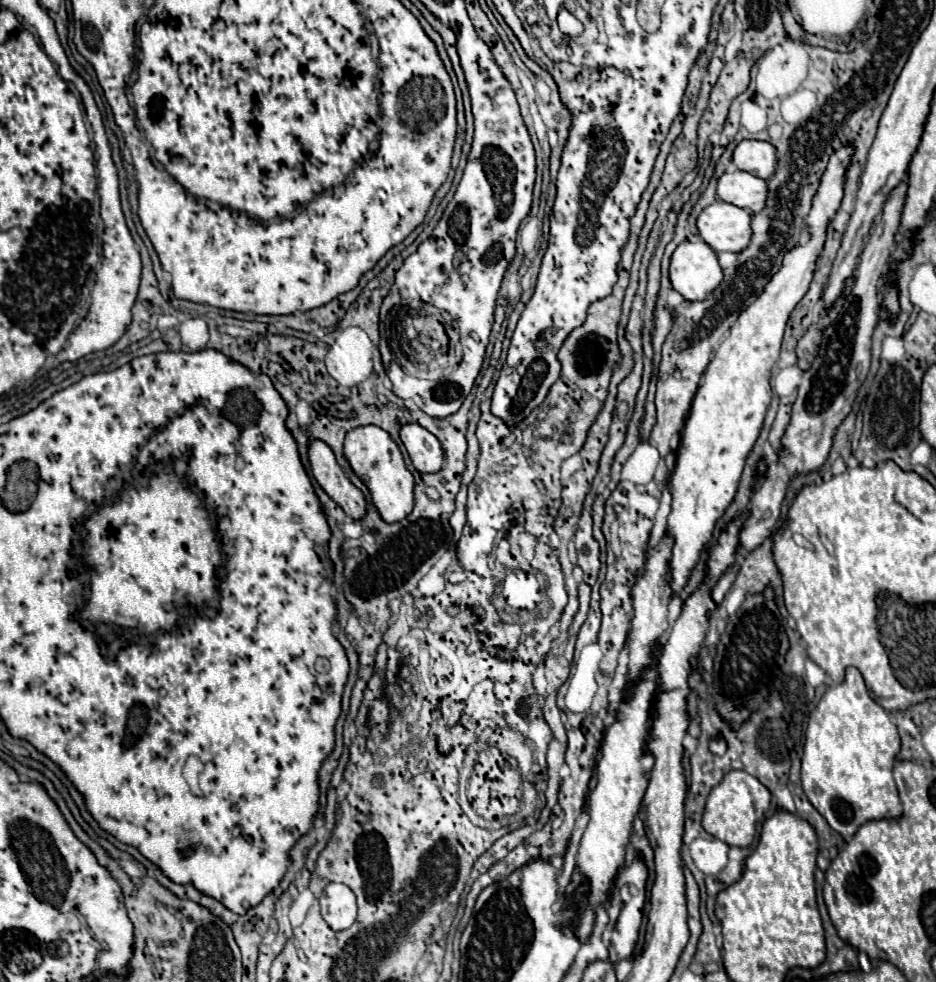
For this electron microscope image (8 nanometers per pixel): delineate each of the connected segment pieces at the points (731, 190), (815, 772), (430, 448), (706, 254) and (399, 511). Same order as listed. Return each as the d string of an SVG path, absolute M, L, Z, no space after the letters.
M734 169L720 177L718 181L718 197L726 203L742 207L752 215L766 207L768 197L768 181L746 171Z
M848 667L844 683L828 687L810 715L802 757L802 789L828 825L844 839L850 839L866 821L902 815L892 777L898 751L900 735L896 725L870 697L862 673L856 667Z
M408 423L400 429L400 439L420 473L438 473L444 461L444 451L440 441L420 427L418 423Z
M688 237L676 247L670 261L670 281L688 301L704 301L722 277L716 251L702 237Z
M362 425L352 429L344 439L344 455L354 473L364 481L372 493L372 501L388 523L402 521L414 507L414 477L404 465L404 457L394 439L376 425Z

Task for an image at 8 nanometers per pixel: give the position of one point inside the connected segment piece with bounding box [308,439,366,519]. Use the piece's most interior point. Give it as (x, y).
(326, 471)

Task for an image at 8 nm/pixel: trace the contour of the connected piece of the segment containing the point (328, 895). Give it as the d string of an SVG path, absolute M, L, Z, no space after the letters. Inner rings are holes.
M332 883L320 897L320 909L324 921L334 931L344 931L356 921L356 897L352 889L342 883Z

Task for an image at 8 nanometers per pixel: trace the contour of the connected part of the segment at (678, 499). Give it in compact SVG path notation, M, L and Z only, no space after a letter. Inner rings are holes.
M838 149L828 163L820 189L814 197L812 211L806 217L806 227L810 233L808 243L786 253L780 271L770 279L758 301L740 313L728 337L720 343L708 367L704 369L700 387L692 399L690 413L680 433L680 449L670 481L672 503L670 515L666 519L666 535L674 539L672 557L668 563L672 595L680 593L688 585L690 573L700 561L700 553L710 541L716 521L724 515L726 507L736 495L746 457L760 435L766 411L770 407L770 373L780 353L786 321L810 287L814 263L826 239L826 227L840 207L844 195L844 169L848 169L850 155L852 149Z

